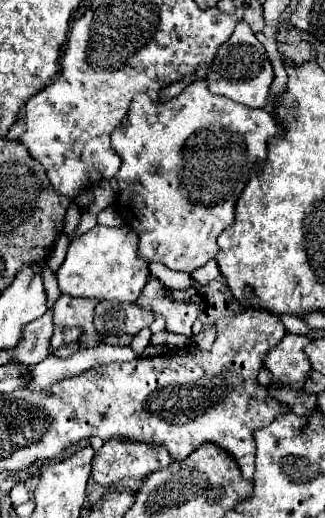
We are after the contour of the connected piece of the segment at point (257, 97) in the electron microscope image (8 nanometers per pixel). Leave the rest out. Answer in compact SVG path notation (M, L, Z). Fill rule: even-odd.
M238 23L232 37L226 45L222 45L212 61L212 71L208 73L210 91L216 95L224 95L232 101L244 103L248 107L266 107L268 105L268 91L274 81L274 71L270 65L270 59L262 47L262 43L256 39L252 29L246 23Z

